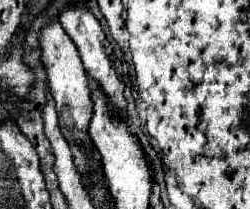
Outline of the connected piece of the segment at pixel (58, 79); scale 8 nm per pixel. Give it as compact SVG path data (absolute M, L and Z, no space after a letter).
M53 20L53 22L49 22L47 26L41 28L39 48L41 48L41 62L43 62L47 78L49 78L49 88L51 88L51 94L55 98L61 132L65 134L65 138L71 144L73 162L75 162L77 170L81 172L81 168L85 168L87 160L85 160L85 154L81 152L79 144L81 142L85 144L85 140L89 140L87 128L89 128L91 108L93 108L93 102L89 100L89 78L85 76L81 56L77 56L77 46L73 44L73 40L69 40L69 36L65 36L65 30L61 28L59 20Z

